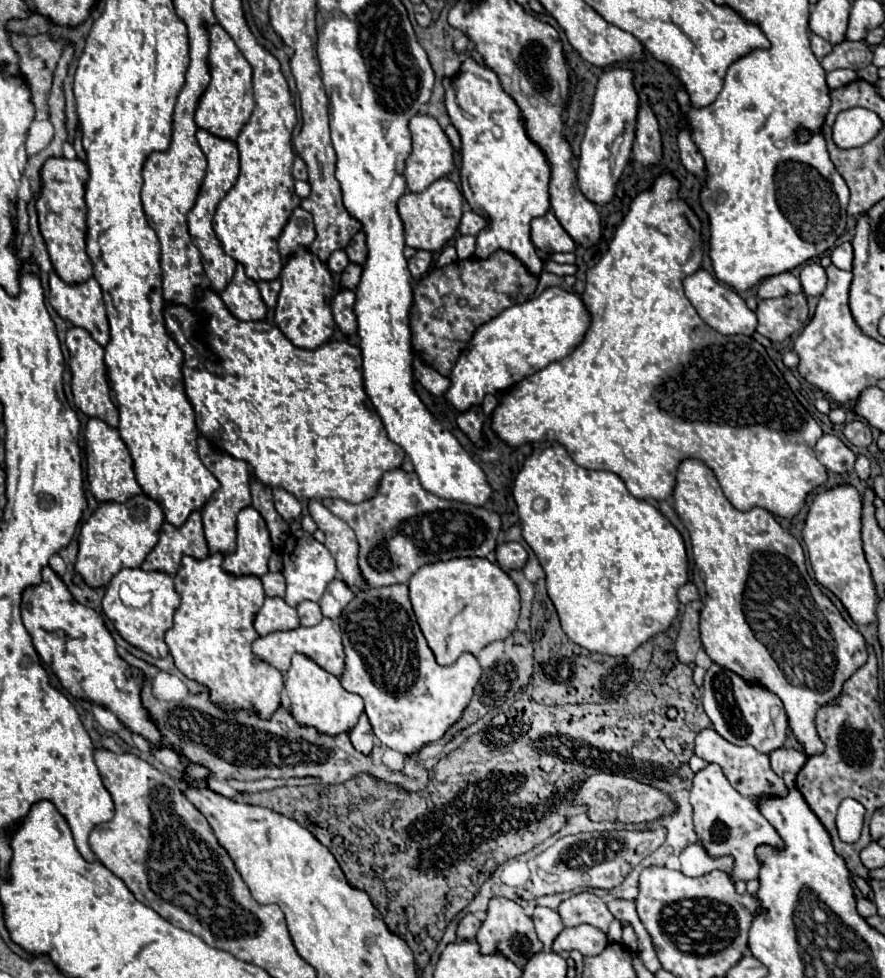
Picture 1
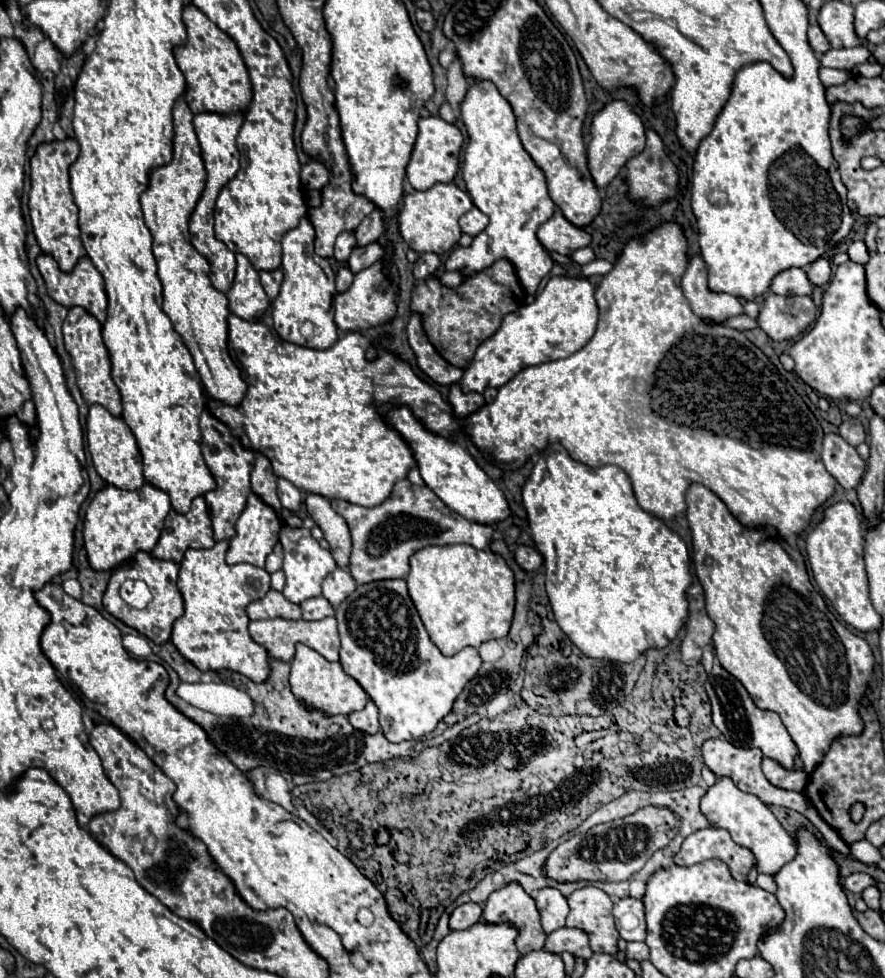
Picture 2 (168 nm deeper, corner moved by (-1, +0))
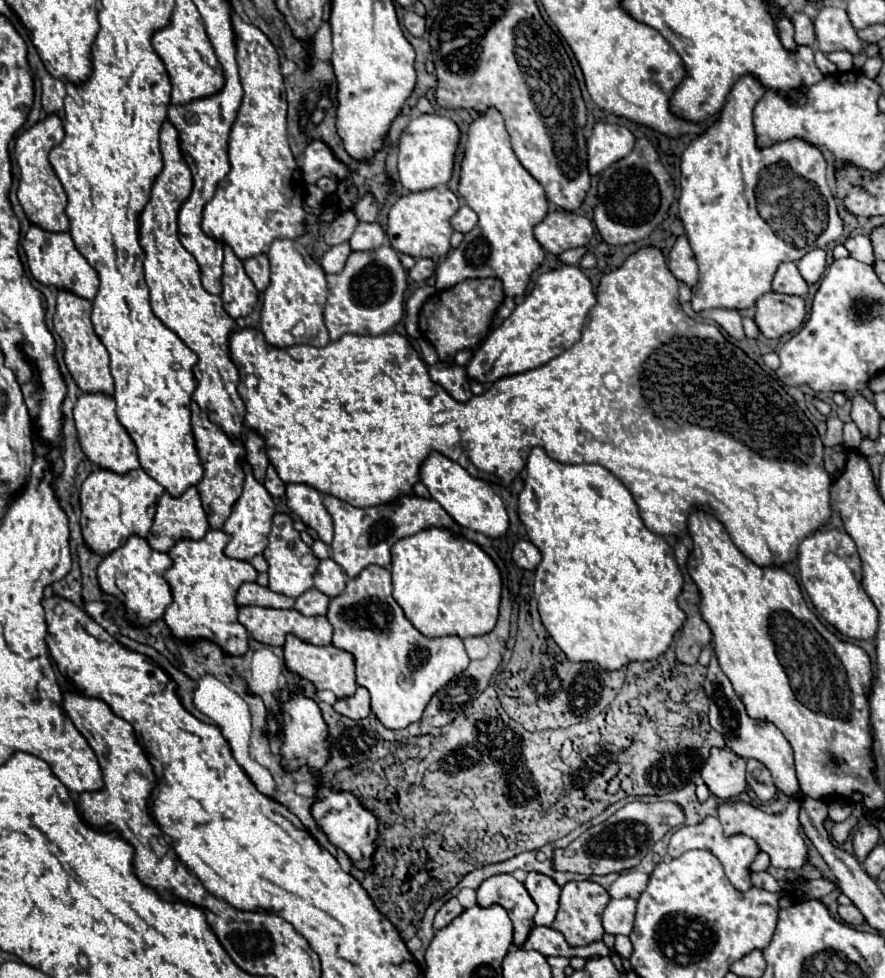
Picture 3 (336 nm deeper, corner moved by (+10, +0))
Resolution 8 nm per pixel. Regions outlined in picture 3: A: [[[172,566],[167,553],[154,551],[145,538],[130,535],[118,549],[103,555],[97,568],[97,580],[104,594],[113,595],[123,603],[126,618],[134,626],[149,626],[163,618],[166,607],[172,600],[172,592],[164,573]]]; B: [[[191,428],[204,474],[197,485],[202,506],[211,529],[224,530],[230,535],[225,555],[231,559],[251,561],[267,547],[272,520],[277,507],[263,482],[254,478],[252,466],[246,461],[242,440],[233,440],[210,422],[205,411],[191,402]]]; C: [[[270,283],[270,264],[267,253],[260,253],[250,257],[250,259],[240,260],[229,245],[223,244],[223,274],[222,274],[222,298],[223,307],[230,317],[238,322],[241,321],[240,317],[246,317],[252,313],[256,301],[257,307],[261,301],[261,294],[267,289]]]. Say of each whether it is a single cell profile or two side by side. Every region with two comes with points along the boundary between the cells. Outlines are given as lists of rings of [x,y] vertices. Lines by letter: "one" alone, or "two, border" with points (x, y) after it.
A: one
B: two, border (244, 458), (238, 461), (244, 473), (242, 490), (231, 506), (222, 529)
C: two, border (243, 260), (242, 266), (245, 273), (261, 293)

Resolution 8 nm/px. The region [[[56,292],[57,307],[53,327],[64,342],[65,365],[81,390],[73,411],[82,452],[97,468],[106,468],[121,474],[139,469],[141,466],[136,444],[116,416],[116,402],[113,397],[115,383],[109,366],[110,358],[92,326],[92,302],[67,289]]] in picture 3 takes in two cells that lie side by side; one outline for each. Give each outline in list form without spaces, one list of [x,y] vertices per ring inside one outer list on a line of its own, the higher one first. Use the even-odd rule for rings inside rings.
[[[59,289],[57,292],[57,307],[53,324],[55,331],[64,342],[64,361],[70,376],[84,393],[106,393],[113,396],[115,383],[109,366],[110,358],[106,347],[100,341],[94,326],[92,326],[92,302],[68,291]]]
[[[81,392],[77,401],[73,410],[77,439],[89,461],[97,468],[106,468],[121,474],[141,468],[136,444],[116,416],[114,397],[101,392]]]

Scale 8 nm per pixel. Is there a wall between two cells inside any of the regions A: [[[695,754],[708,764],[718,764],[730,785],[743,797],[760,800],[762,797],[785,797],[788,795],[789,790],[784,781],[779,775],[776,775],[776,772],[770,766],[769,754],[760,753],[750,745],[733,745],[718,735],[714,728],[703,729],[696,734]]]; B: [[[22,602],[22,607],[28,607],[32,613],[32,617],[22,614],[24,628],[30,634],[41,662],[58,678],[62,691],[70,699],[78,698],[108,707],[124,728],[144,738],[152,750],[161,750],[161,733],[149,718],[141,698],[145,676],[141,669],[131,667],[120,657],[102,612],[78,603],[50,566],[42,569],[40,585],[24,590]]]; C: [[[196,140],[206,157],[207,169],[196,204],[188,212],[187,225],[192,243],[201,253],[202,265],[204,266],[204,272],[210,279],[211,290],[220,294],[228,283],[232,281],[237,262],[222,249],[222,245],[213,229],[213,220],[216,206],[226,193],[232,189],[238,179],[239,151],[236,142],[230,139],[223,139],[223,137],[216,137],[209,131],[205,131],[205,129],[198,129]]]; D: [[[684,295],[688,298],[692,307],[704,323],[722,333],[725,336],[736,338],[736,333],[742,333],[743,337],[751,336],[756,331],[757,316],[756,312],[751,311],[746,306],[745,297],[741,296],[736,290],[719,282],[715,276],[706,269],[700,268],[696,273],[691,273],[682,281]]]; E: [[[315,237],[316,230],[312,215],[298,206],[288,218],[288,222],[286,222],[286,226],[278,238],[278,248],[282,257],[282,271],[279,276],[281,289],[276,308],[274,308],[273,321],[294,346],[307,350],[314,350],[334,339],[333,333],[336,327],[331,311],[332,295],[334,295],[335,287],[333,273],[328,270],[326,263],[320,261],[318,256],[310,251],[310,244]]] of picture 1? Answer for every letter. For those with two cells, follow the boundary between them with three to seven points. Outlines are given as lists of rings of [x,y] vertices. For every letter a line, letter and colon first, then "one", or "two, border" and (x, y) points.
A: one
B: one
C: one
D: one
E: one

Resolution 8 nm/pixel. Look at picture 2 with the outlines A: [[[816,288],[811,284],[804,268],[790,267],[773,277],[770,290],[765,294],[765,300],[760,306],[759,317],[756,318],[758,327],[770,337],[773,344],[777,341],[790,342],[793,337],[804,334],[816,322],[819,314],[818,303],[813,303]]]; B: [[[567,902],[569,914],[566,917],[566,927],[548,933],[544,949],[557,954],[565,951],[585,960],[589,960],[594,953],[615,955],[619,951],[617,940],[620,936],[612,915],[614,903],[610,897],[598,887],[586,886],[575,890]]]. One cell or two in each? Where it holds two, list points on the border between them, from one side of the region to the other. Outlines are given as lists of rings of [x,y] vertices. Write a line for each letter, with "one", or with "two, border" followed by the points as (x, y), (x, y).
A: two, border (769, 291), (782, 295), (812, 296)
B: two, border (566, 927), (584, 930), (587, 935), (588, 945), (594, 952)

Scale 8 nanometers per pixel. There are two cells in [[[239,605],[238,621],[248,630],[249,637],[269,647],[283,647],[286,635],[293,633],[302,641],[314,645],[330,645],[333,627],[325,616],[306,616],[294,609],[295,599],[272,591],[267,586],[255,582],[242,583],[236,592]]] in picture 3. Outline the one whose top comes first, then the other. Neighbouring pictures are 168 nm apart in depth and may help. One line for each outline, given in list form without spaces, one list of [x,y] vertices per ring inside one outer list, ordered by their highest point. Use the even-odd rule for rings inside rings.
[[[255,582],[242,583],[236,592],[236,603],[242,606],[272,607],[274,609],[292,609],[295,599],[272,591],[267,586]]]
[[[242,606],[239,607],[238,621],[248,630],[249,637],[269,647],[283,647],[286,635],[293,633],[302,641],[314,645],[330,645],[333,627],[325,616],[306,616],[296,609],[274,609],[272,607]]]

